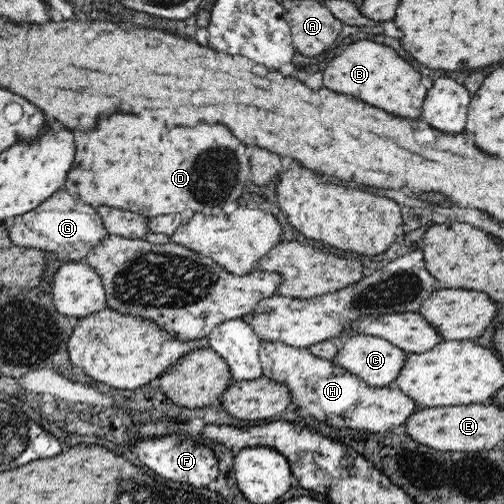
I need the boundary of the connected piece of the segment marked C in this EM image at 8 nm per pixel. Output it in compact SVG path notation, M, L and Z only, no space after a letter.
M354 335L337 342L337 344L338 350L332 360L339 367L345 368L365 380L372 388L393 387L396 374L400 374L400 366L404 364L407 354L406 351L394 346L388 340L370 335Z

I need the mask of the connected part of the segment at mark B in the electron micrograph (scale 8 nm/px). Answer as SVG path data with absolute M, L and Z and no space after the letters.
M359 39L335 56L322 71L323 86L338 94L352 95L370 106L400 118L421 119L427 90L420 84L420 72L416 72L386 45Z

